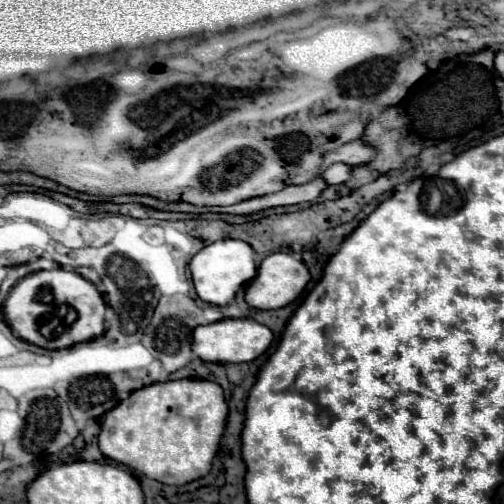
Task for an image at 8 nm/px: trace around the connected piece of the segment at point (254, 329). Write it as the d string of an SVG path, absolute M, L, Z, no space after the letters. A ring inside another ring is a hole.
M221 319L209 325L195 327L193 331L193 353L203 361L211 363L245 363L263 355L271 345L273 333L269 327L253 319Z

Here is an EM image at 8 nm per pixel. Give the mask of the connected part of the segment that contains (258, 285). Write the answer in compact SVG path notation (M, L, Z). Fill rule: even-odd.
M279 251L263 259L257 277L245 289L245 301L253 309L279 309L297 299L307 283L305 263Z

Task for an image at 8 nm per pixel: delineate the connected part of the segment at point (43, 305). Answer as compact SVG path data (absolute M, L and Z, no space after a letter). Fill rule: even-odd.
M65 269L37 271L23 277L5 299L3 315L17 337L43 349L71 347L105 331L105 301L101 293L79 273Z

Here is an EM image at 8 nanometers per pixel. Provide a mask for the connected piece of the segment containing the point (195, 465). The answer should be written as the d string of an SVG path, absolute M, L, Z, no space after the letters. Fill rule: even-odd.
M205 379L153 383L133 391L105 415L99 449L105 457L165 485L185 485L211 471L225 419L227 403L221 385Z

